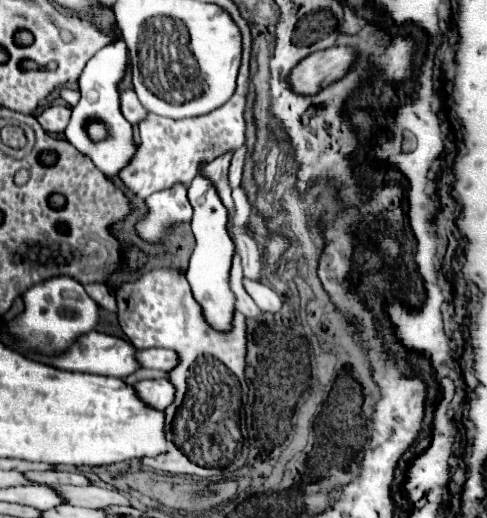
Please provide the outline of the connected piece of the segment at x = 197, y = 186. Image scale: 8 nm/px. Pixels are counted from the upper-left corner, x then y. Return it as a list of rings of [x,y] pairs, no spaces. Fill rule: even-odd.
[[[196,176],[188,188],[188,200],[192,204],[194,216],[192,216],[192,234],[196,238],[196,248],[190,256],[190,266],[186,270],[186,278],[192,286],[192,294],[196,296],[198,304],[204,310],[206,320],[216,328],[216,330],[228,330],[232,322],[232,312],[234,312],[234,296],[230,292],[228,284],[228,272],[232,264],[232,254],[234,254],[234,242],[230,240],[226,232],[226,208],[222,206],[220,198],[216,196],[216,190],[204,176]]]

